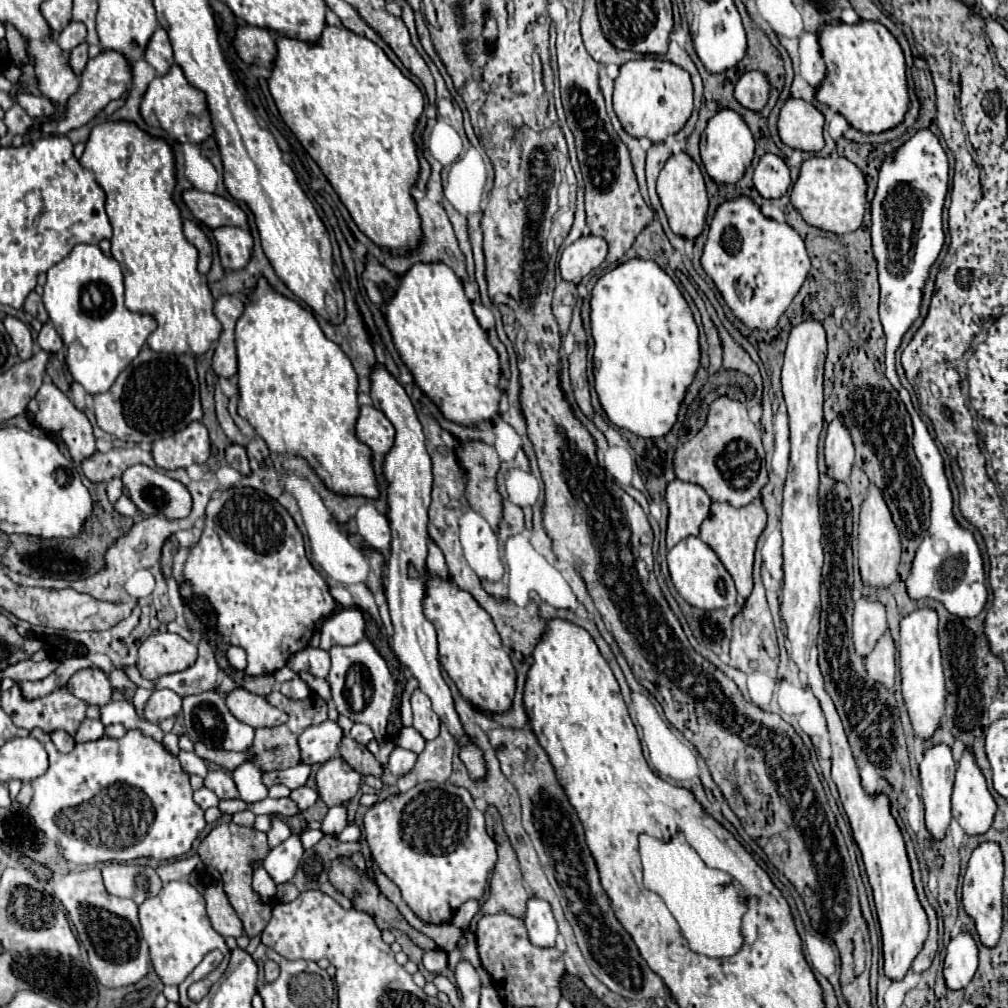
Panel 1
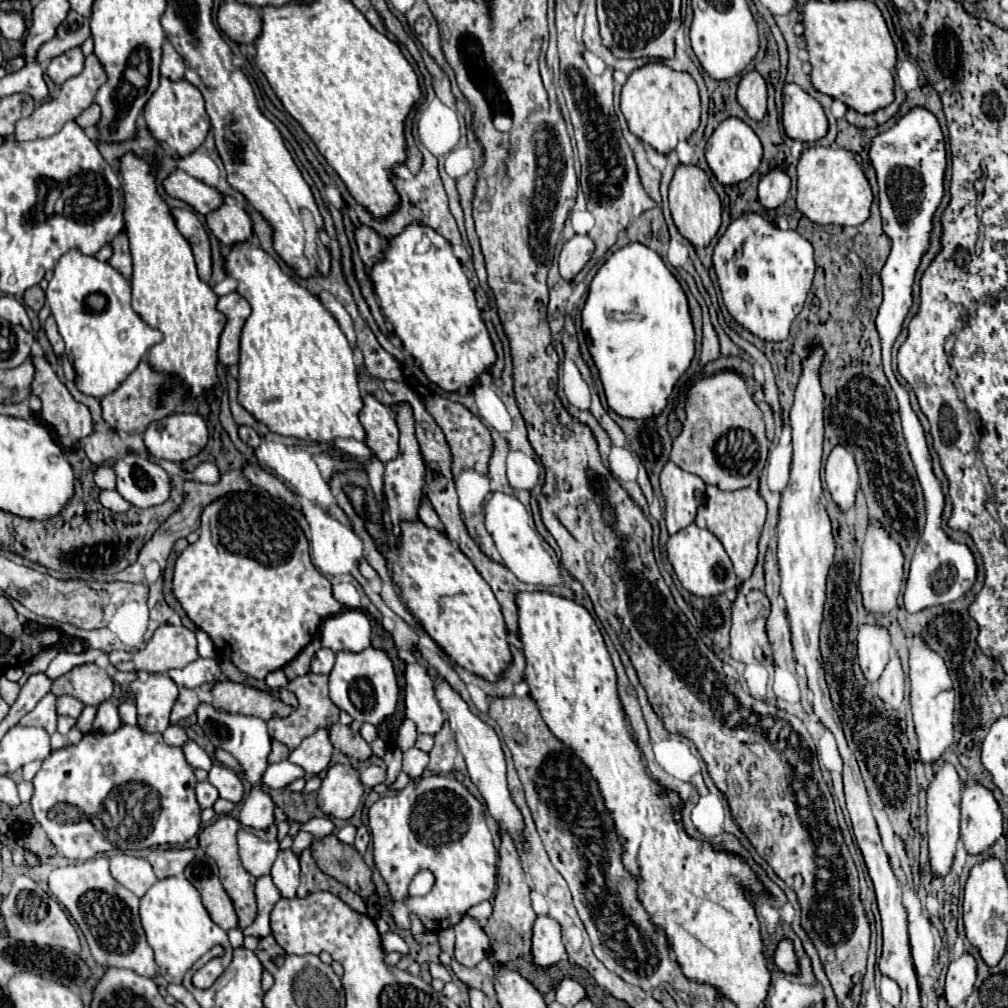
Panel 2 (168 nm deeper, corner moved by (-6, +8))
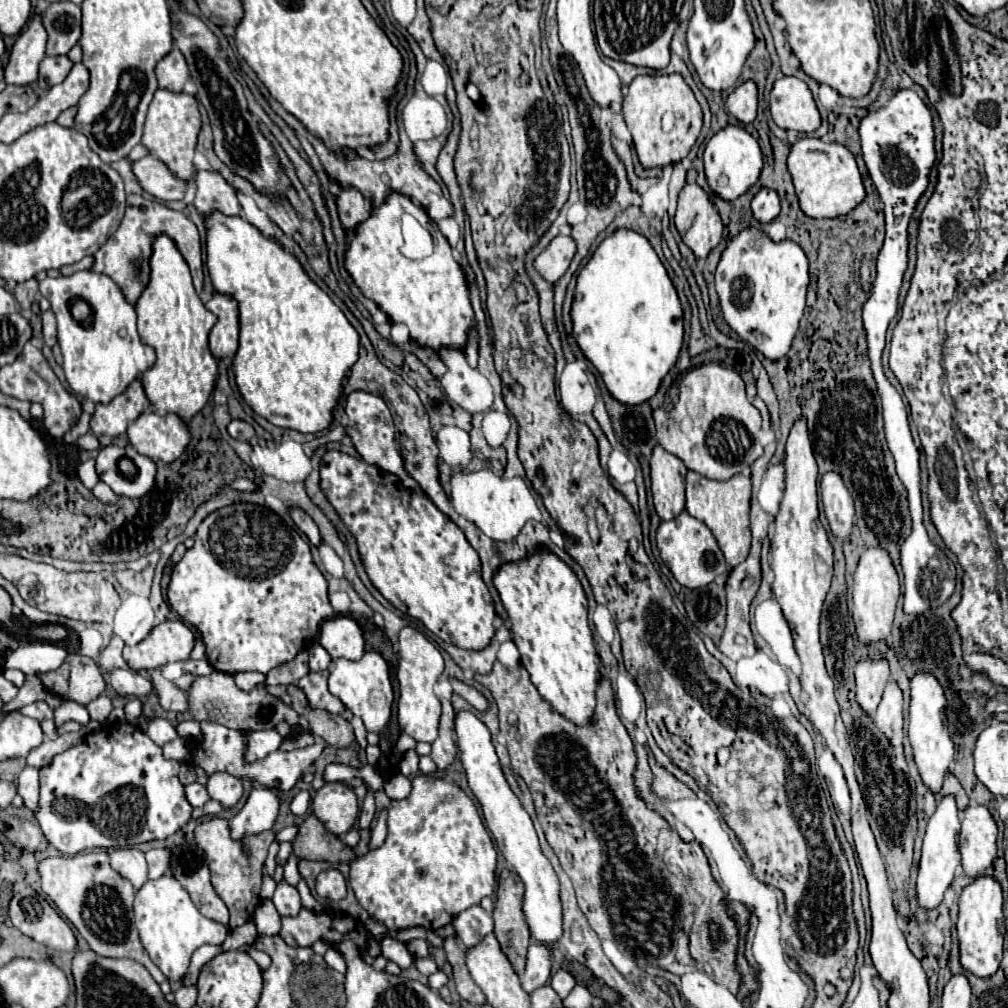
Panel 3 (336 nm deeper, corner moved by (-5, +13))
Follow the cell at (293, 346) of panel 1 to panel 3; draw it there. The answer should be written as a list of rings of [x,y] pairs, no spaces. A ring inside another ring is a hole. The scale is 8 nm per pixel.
[[[212,212],[212,216],[208,216],[206,224],[208,224],[206,266],[208,266],[210,278],[214,282],[214,288],[220,294],[234,296],[238,300],[238,304],[240,304],[240,346],[238,346],[238,352],[234,356],[234,374],[236,374],[236,386],[238,386],[244,402],[256,414],[260,414],[262,418],[266,418],[274,426],[292,428],[292,430],[298,430],[298,432],[304,432],[304,434],[306,432],[322,432],[322,430],[326,430],[334,420],[334,410],[338,406],[338,398],[342,394],[342,384],[344,384],[344,378],[348,376],[348,368],[352,368],[352,364],[358,360],[358,332],[352,328],[352,324],[348,322],[344,312],[330,300],[330,296],[308,278],[308,274],[302,270],[302,266],[296,260],[296,256],[292,256],[280,244],[264,238],[252,224],[244,222],[240,216],[224,216],[222,212]]]

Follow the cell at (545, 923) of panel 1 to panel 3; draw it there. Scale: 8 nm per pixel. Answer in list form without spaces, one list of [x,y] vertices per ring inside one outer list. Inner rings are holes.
[[[532,942],[528,948],[522,988],[526,992],[534,992],[536,988],[544,986],[550,980],[550,968],[552,968],[552,948],[548,948],[548,944]]]

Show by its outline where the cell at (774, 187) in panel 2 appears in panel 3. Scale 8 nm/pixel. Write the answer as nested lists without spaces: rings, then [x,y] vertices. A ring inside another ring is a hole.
[[[762,188],[752,198],[752,212],[760,222],[770,222],[780,214],[780,198],[772,188]]]

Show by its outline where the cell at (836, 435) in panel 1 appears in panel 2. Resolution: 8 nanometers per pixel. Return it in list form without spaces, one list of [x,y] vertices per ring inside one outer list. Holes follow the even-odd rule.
[[[845,447],[831,451],[825,463],[825,483],[839,509],[843,513],[851,511],[855,505],[855,493],[859,489],[859,477],[853,455]]]

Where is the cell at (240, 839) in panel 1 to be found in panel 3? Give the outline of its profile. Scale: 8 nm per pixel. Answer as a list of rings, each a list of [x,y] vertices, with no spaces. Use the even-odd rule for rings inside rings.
[[[210,818],[206,822],[200,822],[194,830],[194,838],[196,838],[196,844],[208,856],[212,886],[216,888],[218,896],[224,900],[224,904],[230,910],[230,928],[236,928],[236,926],[250,922],[252,912],[260,902],[262,868],[264,868],[264,860],[266,860],[269,846],[274,840],[274,832],[268,830],[268,832],[245,837],[245,844],[249,849],[248,855],[242,854],[244,842],[232,840],[230,824],[226,818]]]

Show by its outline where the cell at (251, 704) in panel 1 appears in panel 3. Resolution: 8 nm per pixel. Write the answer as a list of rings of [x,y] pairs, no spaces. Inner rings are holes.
[[[214,670],[210,676],[198,676],[194,680],[194,684],[188,692],[188,702],[190,702],[190,712],[194,714],[194,718],[198,722],[210,720],[210,722],[224,724],[226,728],[266,730],[266,728],[274,728],[282,720],[288,722],[288,724],[298,724],[300,722],[300,716],[290,706],[286,706],[282,700],[268,694],[262,684],[252,688],[250,692],[244,692],[234,684],[232,674],[218,672],[218,670]]]

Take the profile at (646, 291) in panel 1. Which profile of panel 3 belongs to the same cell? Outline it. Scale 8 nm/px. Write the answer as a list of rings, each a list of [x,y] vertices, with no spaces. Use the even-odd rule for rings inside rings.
[[[616,230],[596,248],[590,262],[578,274],[572,302],[572,324],[580,350],[596,366],[614,400],[632,406],[648,402],[658,392],[662,378],[676,364],[682,350],[684,322],[676,288],[658,254],[642,234],[634,230]]]

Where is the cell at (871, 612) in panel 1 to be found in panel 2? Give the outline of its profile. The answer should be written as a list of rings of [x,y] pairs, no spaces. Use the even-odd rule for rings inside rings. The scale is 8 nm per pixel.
[[[877,625],[859,627],[857,657],[859,657],[859,665],[865,679],[869,683],[875,683],[891,659],[889,633]]]

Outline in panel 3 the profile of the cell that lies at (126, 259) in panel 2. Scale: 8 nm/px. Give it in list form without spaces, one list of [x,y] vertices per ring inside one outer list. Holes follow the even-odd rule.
[[[130,194],[128,202],[126,202],[126,214],[124,214],[116,234],[112,238],[108,238],[108,242],[94,254],[94,266],[92,266],[94,272],[108,274],[122,288],[122,292],[130,304],[136,304],[136,300],[140,298],[142,290],[148,284],[148,272],[150,272],[148,258],[152,252],[150,242],[152,242],[152,236],[160,234],[160,232],[166,232],[176,242],[176,246],[180,248],[182,256],[186,258],[186,262],[190,266],[196,292],[198,294],[202,292],[202,282],[204,282],[202,246],[200,246],[200,234],[198,234],[196,224],[184,212],[170,210],[160,202],[148,200],[138,194]]]

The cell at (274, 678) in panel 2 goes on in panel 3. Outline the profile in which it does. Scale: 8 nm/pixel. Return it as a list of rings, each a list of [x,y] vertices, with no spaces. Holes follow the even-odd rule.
[[[240,672],[234,678],[236,678],[236,686],[242,690],[252,690],[254,686],[266,682],[266,676],[260,672]]]

